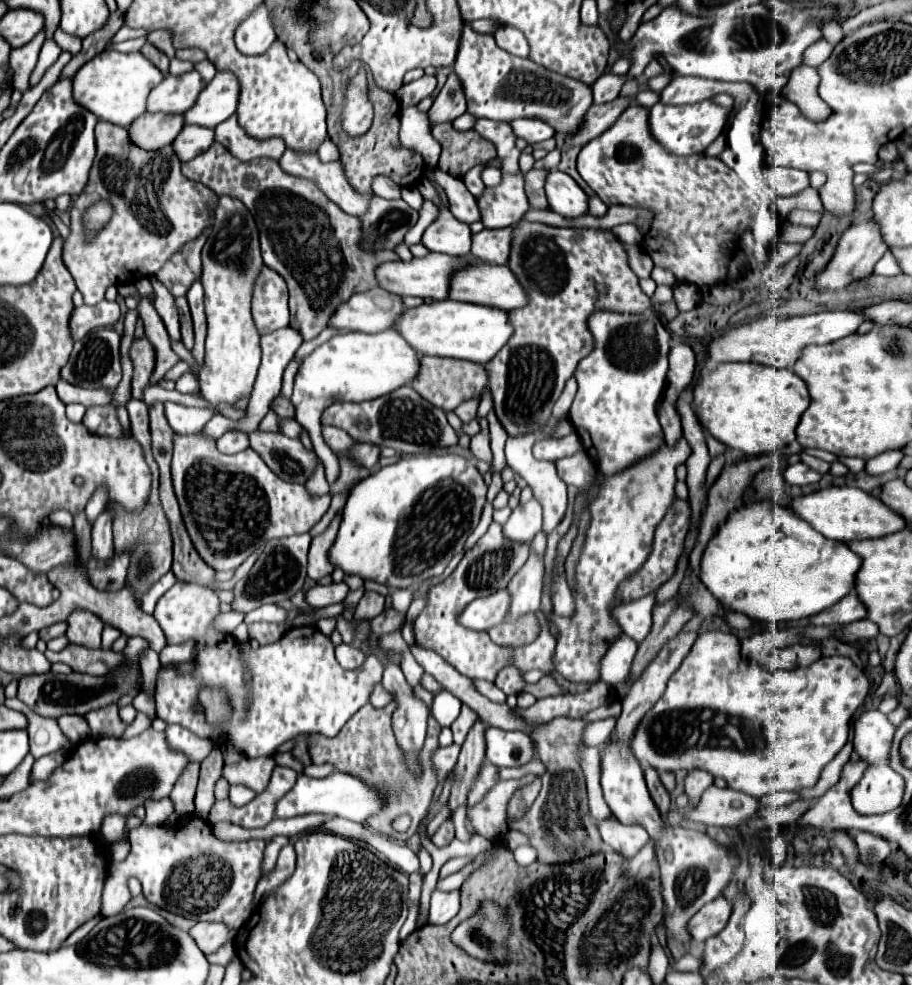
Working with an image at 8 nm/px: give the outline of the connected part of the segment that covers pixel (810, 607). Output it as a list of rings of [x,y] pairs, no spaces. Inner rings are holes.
[[[761,501],[751,507],[741,507],[741,511],[735,511],[731,519],[719,527],[715,539],[711,539],[705,549],[701,581],[721,605],[739,611],[753,621],[776,624],[809,619],[853,593],[855,575],[861,563],[863,559],[851,551],[847,543],[827,539],[797,513],[781,509],[771,501]]]

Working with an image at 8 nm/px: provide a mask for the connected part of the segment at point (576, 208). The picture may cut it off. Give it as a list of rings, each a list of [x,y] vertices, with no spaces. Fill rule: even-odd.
[[[551,171],[545,183],[549,209],[565,219],[577,219],[589,213],[589,197],[585,191],[561,171]]]

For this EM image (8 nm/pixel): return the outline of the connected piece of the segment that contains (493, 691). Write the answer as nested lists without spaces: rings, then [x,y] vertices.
[[[475,681],[475,687],[477,687],[477,691],[479,691],[481,695],[485,695],[487,699],[491,699],[491,701],[495,701],[495,703],[505,703],[505,701],[507,701],[507,695],[505,695],[499,687],[495,687],[493,683]]]

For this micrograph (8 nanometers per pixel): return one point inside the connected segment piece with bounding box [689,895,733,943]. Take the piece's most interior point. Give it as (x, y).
(710, 919)

